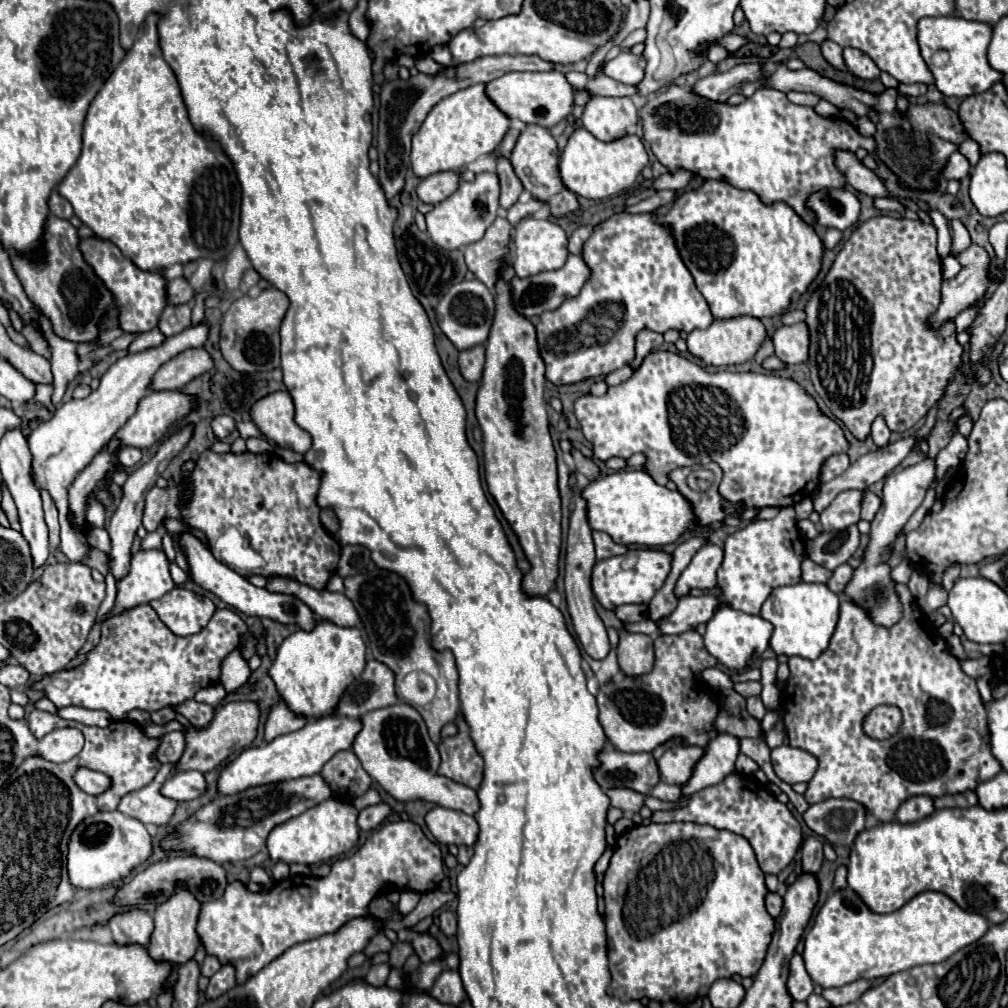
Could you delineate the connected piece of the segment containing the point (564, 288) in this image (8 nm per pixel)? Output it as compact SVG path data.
M570 254L566 264L552 272L540 272L530 278L512 278L512 292L514 292L514 304L516 310L524 316L540 316L546 310L556 310L566 298L578 296L584 282L590 278L590 268L584 264L584 258L580 254Z

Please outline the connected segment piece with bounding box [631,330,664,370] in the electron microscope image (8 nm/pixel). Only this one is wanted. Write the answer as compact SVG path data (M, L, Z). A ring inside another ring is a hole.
M644 330L644 332L638 332L636 334L636 345L635 345L635 357L632 361L632 368L638 369L642 360L646 357L646 354L658 350L662 346L662 334L658 332L652 332L652 330Z

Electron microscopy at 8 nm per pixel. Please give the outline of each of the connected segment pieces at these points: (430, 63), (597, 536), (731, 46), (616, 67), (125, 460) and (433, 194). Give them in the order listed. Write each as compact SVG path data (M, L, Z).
M424 56L424 58L418 58L416 60L416 68L420 70L420 72L424 72L424 74L436 74L436 72L440 72L440 70L444 70L444 66L440 66L440 64L436 64L430 56Z
M594 530L594 532L592 532L592 538L594 538L596 560L606 560L606 558L610 558L610 556L618 556L618 554L624 554L624 552L626 552L626 546L612 542L612 538L610 538L608 534L604 534L604 532Z
M728 34L726 38L718 40L718 44L726 46L726 50L728 50L728 52L736 52L736 50L740 50L742 46L746 46L748 42L750 42L750 40L748 40L746 36L738 36L738 34Z
M620 52L610 62L602 62L602 72L622 84L638 84L644 78L644 58L630 52Z
M122 448L122 450L124 450L124 452L120 452L120 456L118 456L118 460L120 460L122 466L132 468L132 466L136 466L136 464L140 462L142 454L140 454L138 448Z
M446 170L446 172L436 172L428 178L424 178L416 192L418 192L418 198L422 202L428 202L428 204L438 204L442 200L446 200L460 184L460 172L458 170Z

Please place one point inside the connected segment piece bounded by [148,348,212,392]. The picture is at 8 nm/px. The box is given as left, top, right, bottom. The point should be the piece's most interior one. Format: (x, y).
(181, 369)

